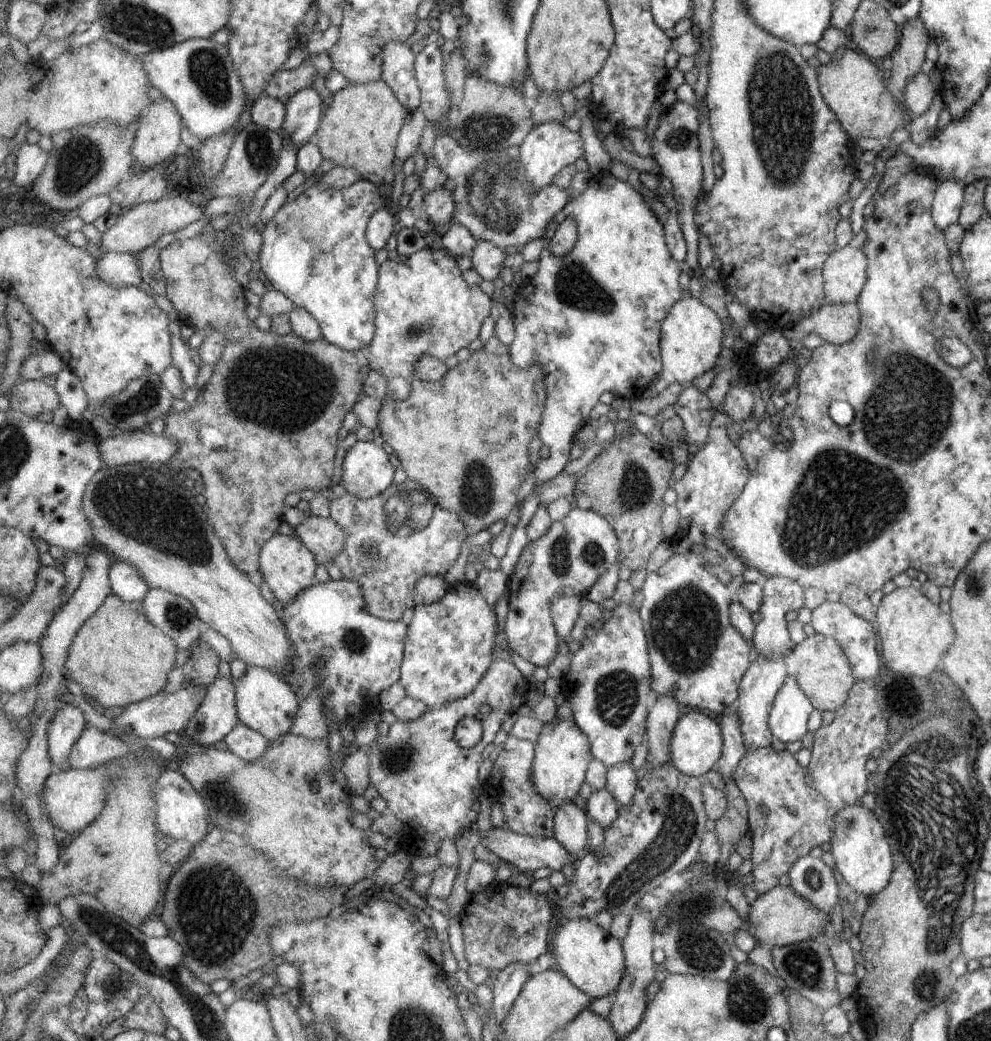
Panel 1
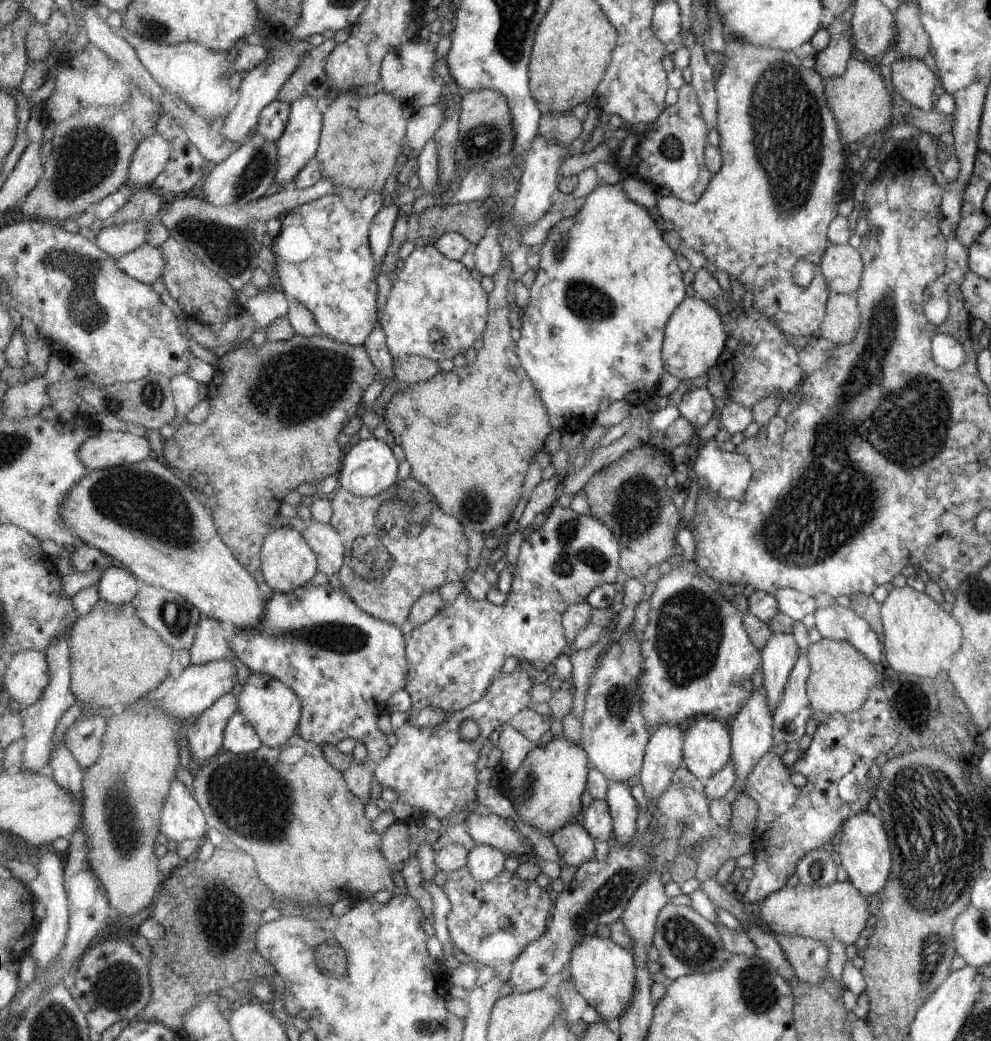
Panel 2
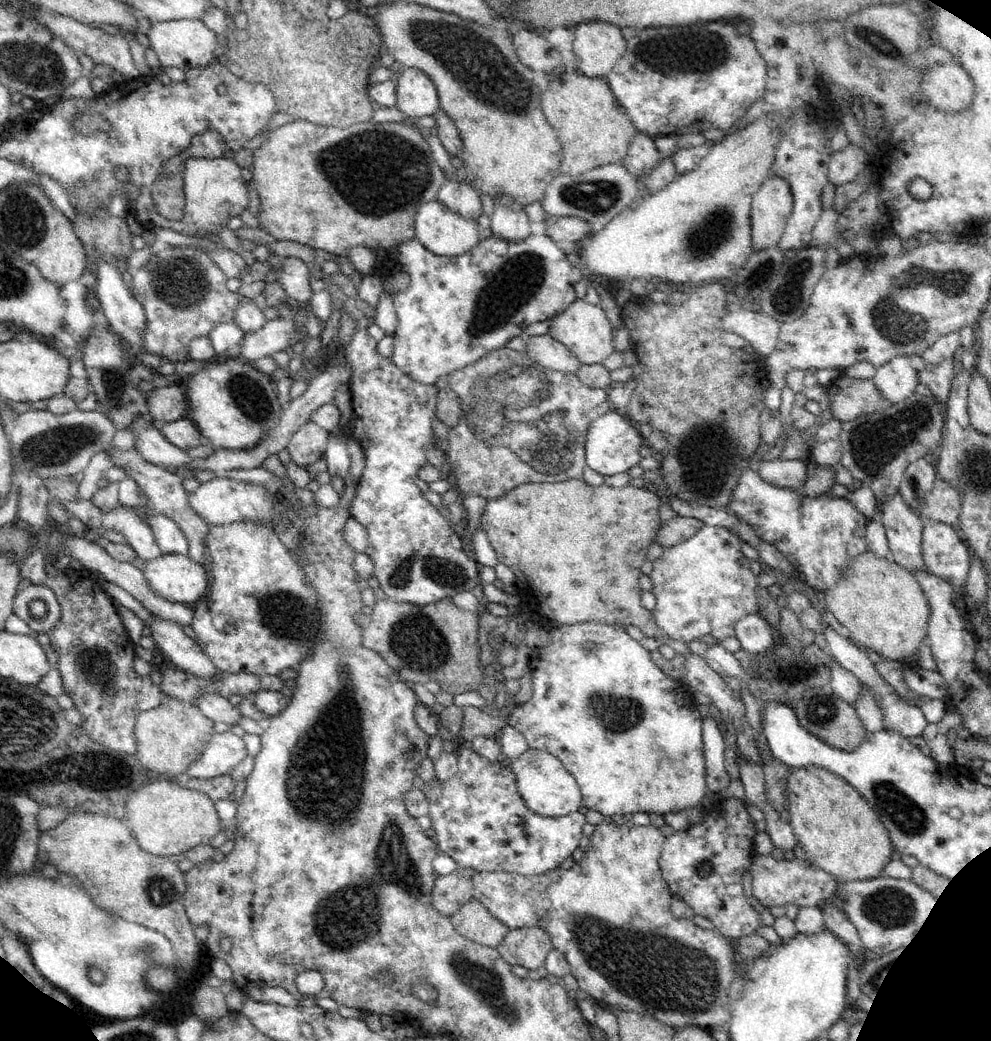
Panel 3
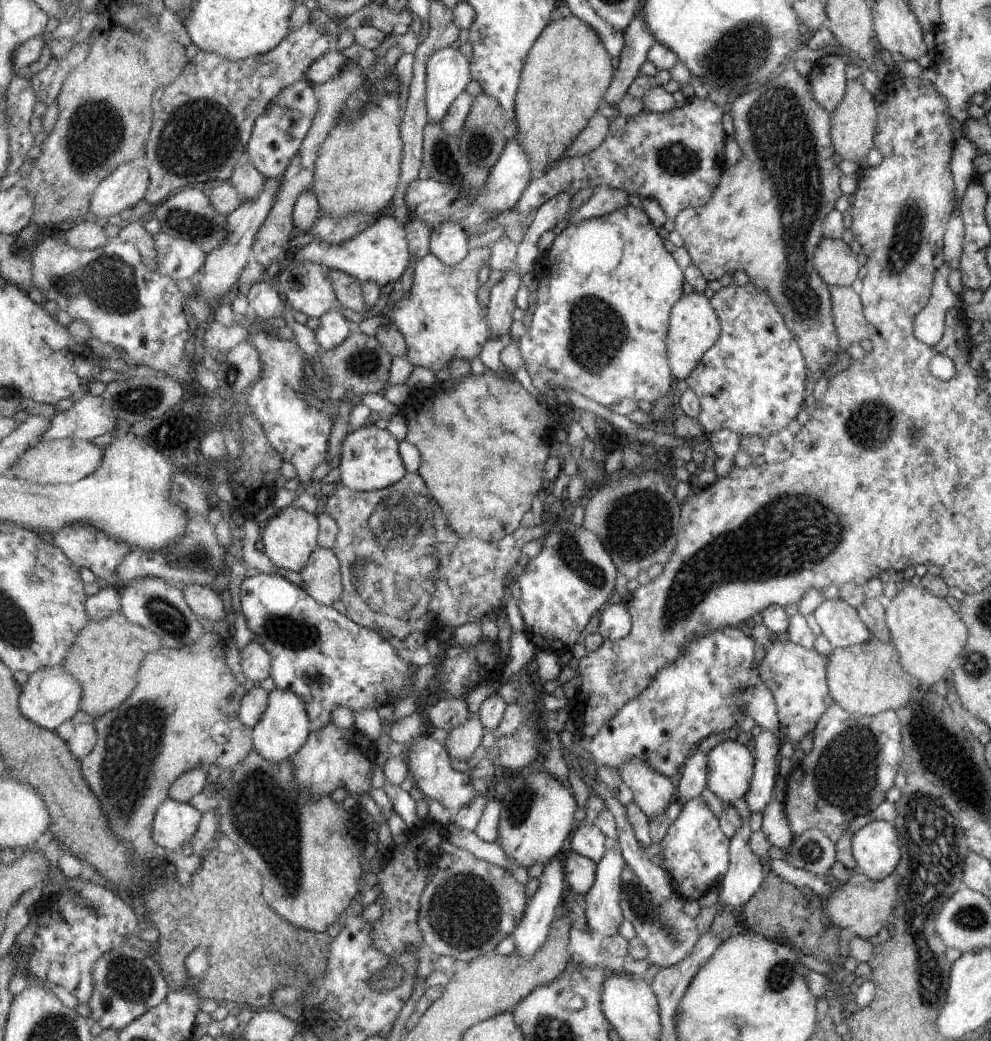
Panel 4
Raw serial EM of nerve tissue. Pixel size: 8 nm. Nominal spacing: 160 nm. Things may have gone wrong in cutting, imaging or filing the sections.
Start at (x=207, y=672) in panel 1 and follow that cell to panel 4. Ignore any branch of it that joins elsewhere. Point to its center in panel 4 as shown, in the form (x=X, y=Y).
(x=206, y=601)

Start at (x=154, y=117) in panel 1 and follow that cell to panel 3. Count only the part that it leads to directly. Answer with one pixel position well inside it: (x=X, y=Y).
(x=983, y=419)

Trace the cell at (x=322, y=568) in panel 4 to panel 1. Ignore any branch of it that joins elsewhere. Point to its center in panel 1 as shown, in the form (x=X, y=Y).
(x=323, y=535)

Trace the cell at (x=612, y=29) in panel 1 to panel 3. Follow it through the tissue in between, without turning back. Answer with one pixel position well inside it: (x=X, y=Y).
(x=842, y=839)

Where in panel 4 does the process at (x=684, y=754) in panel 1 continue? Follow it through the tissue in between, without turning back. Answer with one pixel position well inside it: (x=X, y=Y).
(x=731, y=765)

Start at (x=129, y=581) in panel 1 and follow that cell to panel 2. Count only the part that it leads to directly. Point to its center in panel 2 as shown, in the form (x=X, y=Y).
(x=119, y=586)

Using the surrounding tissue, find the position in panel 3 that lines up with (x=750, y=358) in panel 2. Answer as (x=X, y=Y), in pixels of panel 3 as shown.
(x=495, y=822)

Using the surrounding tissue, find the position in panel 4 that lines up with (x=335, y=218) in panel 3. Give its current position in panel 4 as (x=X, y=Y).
(x=328, y=819)

